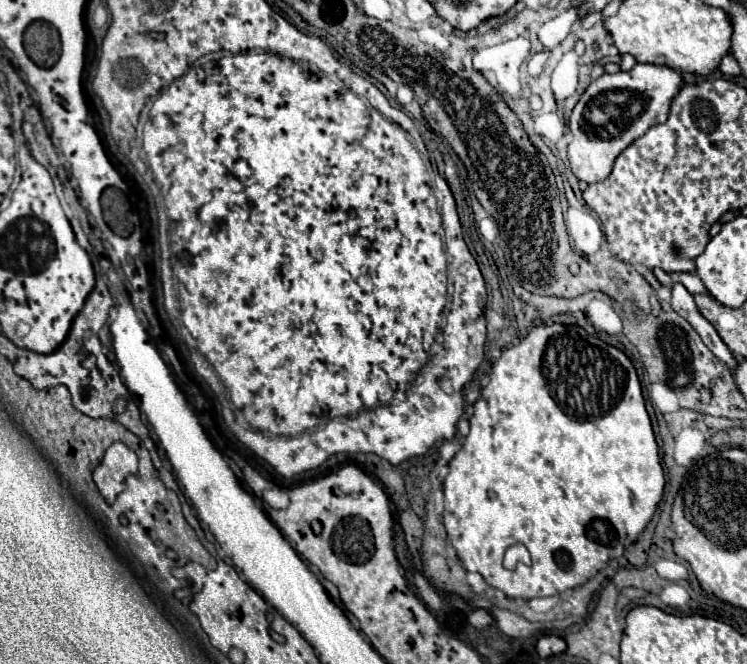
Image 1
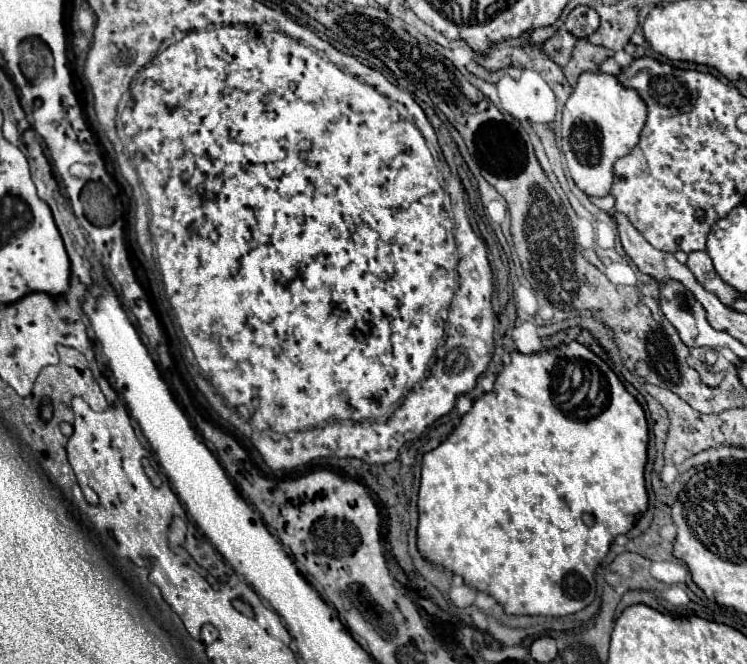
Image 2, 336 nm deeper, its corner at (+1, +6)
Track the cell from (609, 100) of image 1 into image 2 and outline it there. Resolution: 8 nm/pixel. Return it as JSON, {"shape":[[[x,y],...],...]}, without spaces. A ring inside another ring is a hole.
{"shape":[[[582,73],[562,113],[562,153],[574,183],[586,193],[604,197],[612,185],[612,165],[638,143],[648,109],[632,87],[624,87],[616,75]]]}

